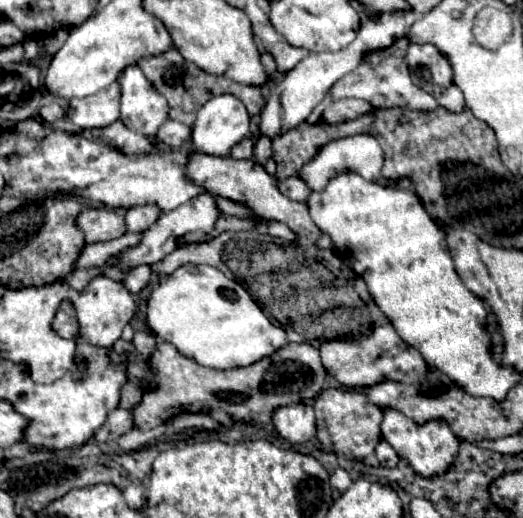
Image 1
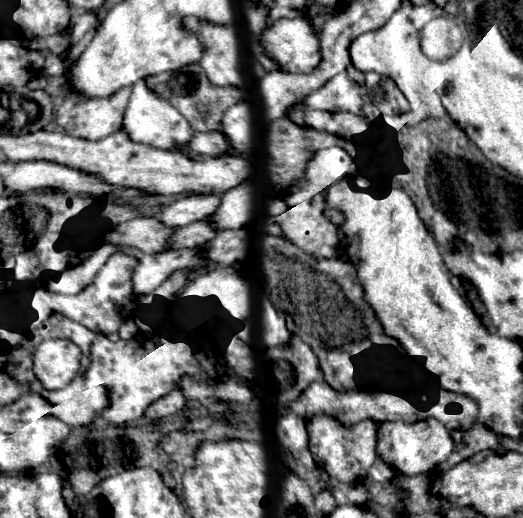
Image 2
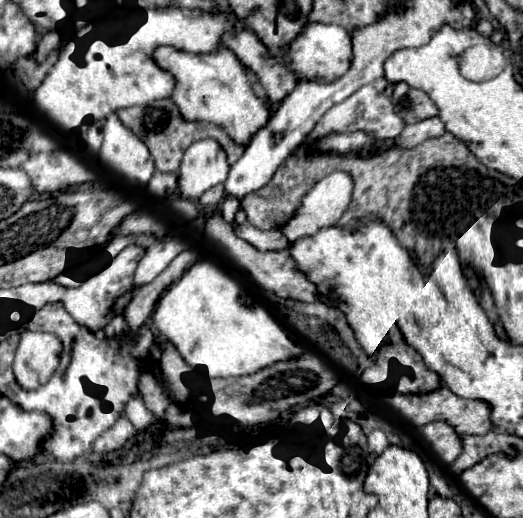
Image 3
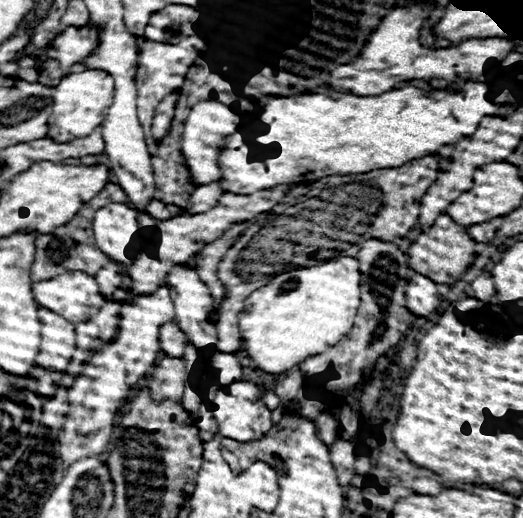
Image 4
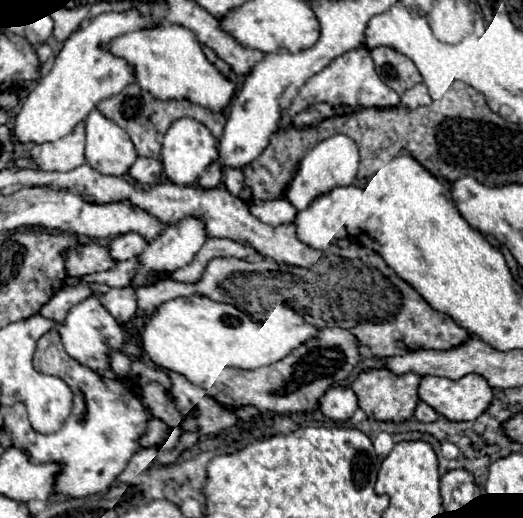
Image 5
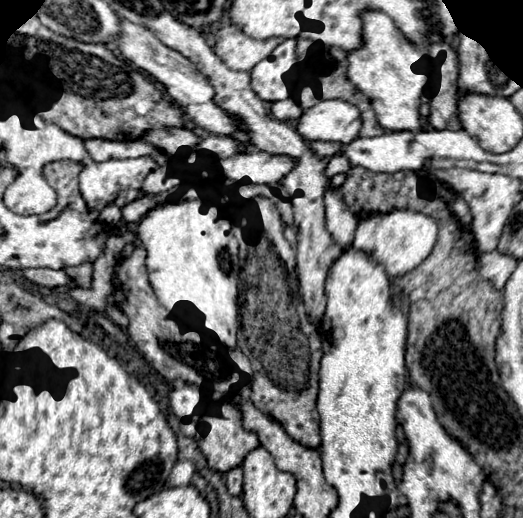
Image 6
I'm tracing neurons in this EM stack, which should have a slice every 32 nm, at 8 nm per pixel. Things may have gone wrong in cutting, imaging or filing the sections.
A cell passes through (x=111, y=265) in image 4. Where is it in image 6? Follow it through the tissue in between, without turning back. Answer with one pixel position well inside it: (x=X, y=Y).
(x=285, y=110)

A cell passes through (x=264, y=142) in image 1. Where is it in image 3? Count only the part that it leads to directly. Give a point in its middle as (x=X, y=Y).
(x=230, y=206)

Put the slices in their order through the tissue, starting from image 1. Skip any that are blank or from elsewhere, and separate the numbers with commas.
1, 4, 5, 6, 3, 2

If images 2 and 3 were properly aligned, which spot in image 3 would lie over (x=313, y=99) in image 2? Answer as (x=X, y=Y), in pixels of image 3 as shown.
(x=333, y=116)

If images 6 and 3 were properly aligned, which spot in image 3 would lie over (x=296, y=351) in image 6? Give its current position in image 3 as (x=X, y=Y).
(x=319, y=335)

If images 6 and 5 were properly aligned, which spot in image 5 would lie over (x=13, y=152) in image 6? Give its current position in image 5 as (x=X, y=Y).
(x=5, y=379)

